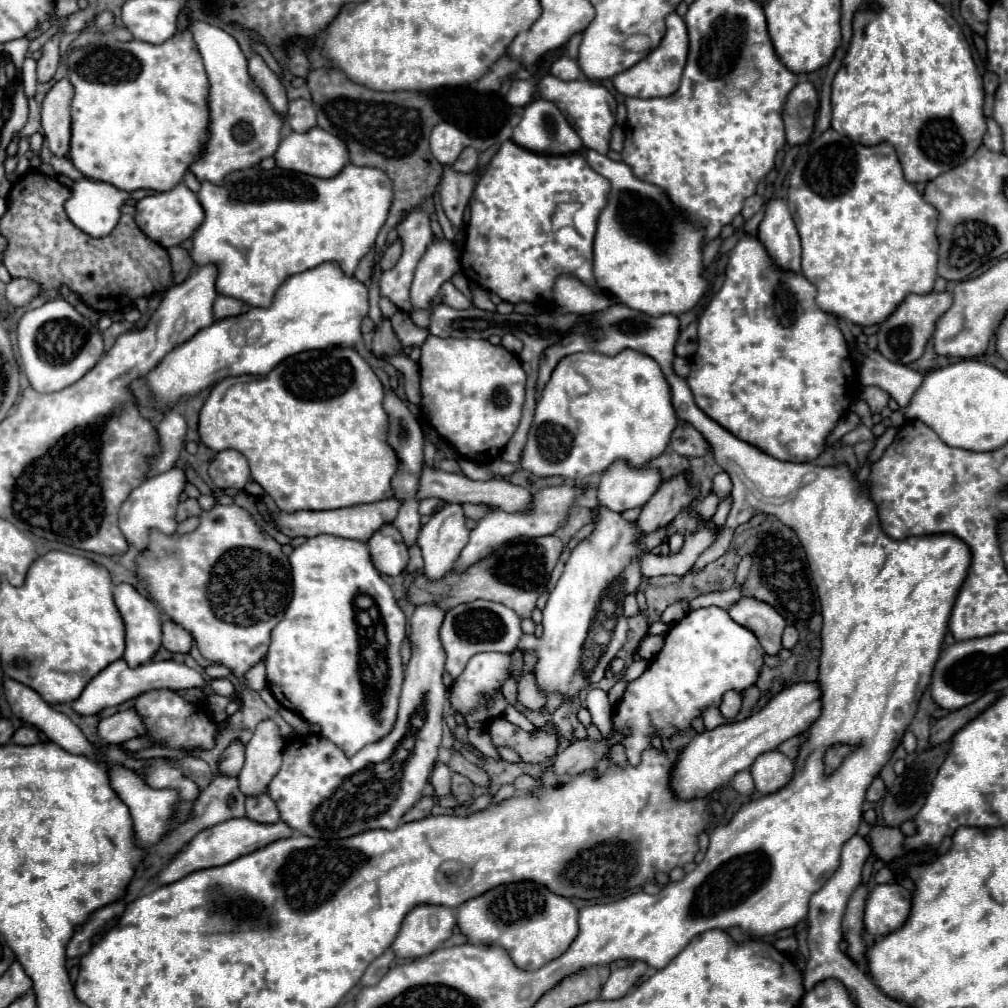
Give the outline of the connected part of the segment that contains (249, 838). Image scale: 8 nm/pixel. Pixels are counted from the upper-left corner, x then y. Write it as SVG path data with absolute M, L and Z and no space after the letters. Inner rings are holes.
M238 817L238 819L230 819L224 823L218 823L210 829L204 829L202 833L198 833L158 875L160 885L168 885L174 883L182 877L186 877L192 871L200 871L200 869L208 869L208 867L218 867L218 865L226 865L246 853L252 853L256 849L266 847L268 843L276 841L276 839L284 839L284 837L292 837L294 831L292 827L288 827L288 823L278 821L278 823L258 823L252 821L248 817Z

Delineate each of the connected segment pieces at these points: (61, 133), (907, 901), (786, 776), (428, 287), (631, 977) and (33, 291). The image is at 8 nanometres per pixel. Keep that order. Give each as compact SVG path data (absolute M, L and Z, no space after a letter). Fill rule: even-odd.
M58 81L42 103L42 129L50 151L56 157L68 157L70 151L70 101L74 87L70 81Z
M876 885L866 901L864 925L866 931L884 937L896 929L900 929L912 907L912 893L902 889L900 885Z
M780 751L762 753L762 757L758 757L750 767L750 773L754 777L756 789L762 795L770 795L790 781L790 777L794 775L794 761L790 761Z
M446 239L432 241L432 245L426 249L424 257L416 267L410 289L410 299L416 309L428 307L432 299L438 295L442 283L446 283L456 271L460 271L458 257L460 253L454 247L454 243Z
M632 961L626 967L614 967L608 981L606 981L606 985L602 987L600 999L624 997L634 987L634 983L642 975L646 975L646 971L648 971L648 965L644 961Z
M12 279L6 285L6 299L12 307L24 307L28 305L34 297L38 297L40 285L32 279Z

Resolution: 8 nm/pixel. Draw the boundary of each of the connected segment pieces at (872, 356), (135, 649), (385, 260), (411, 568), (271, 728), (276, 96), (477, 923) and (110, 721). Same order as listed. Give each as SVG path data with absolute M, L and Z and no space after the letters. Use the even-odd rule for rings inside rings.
M852 343L852 351L860 351L864 355L860 379L864 385L876 385L890 393L892 399L898 401L898 405L906 405L910 401L910 393L922 385L922 375L906 365L898 365L892 361L886 361L878 351L870 349L866 343Z
M122 583L122 585L116 585L114 587L114 601L116 601L116 607L124 619L124 625L126 625L126 651L124 651L124 661L130 665L130 667L138 667L138 665L144 665L148 663L154 653L158 651L160 647L160 641L162 641L162 613L160 609L148 601L144 595L140 595L132 585L128 583Z
M398 239L398 241L394 241L394 243L386 249L386 253L384 253L384 257L382 257L380 267L382 267L384 271L386 271L386 269L392 269L392 267L396 265L396 261L398 261L400 253L402 253L402 243L400 243L400 239Z
M414 545L414 547L410 549L410 561L408 561L406 571L408 571L408 573L416 573L416 571L420 571L420 569L422 569L422 555L420 555L418 545Z
M264 719L256 725L252 739L244 749L244 767L238 775L240 789L246 795L264 793L282 763L284 739L274 721Z
M256 53L248 59L248 71L250 71L254 83L262 89L262 93L266 95L266 99L274 107L274 111L280 117L284 117L288 111L288 97L286 97L286 89L284 89L282 81L268 69L264 59Z
M532 881L500 885L462 903L458 909L458 927L470 943L506 949L514 965L524 971L536 971L558 959L578 935L578 909L574 903Z
M136 709L118 711L118 713L102 719L98 725L98 737L110 745L124 743L124 741L140 737L144 733L146 733L146 727L144 727L142 717L136 713Z

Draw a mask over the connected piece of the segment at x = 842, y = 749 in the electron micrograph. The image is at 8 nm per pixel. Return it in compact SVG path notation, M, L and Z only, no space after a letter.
M838 743L838 745L832 745L830 749L826 749L824 753L824 773L830 775L838 769L838 765L842 763L842 759L846 755L850 755L850 751L854 751L852 745L846 745L846 743Z

